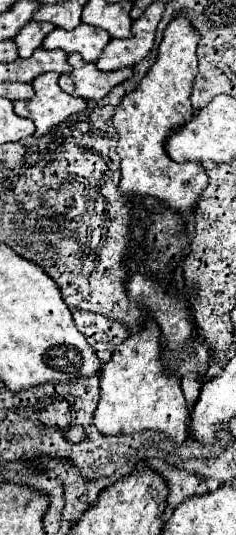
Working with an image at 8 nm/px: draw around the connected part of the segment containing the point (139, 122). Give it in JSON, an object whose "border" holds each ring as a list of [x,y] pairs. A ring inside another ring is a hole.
{"border":[[[175,16],[175,20],[169,22],[163,34],[155,64],[149,68],[139,86],[121,100],[113,116],[113,126],[119,134],[119,144],[115,148],[121,158],[119,188],[127,194],[133,194],[135,198],[155,196],[159,200],[165,200],[173,210],[191,210],[201,198],[203,188],[207,186],[207,174],[201,164],[179,164],[165,154],[167,136],[193,116],[189,96],[197,74],[197,44],[197,30],[193,28],[193,24],[189,24],[187,16]]]}

